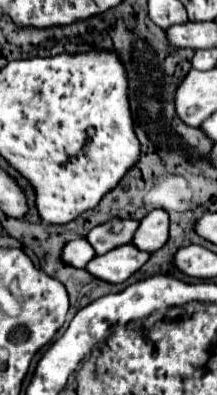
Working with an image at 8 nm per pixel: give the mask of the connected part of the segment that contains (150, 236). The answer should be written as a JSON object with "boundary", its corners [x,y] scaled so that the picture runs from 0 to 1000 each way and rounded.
{"boundary":[[[710,529],[645,559],[645,575],[608,615],[636,620],[636,630],[654,635],[710,641],[737,625],[756,625],[774,595],[783,595],[783,544],[756,529]]]}

